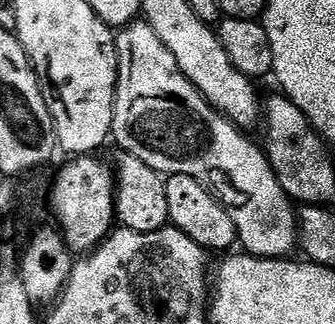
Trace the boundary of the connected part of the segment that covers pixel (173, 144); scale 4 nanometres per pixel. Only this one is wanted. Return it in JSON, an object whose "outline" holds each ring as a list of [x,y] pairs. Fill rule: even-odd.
{"outline":[[[144,22],[128,24],[116,33],[117,41],[117,93],[113,107],[113,135],[118,149],[127,154],[135,154],[139,162],[147,162],[151,170],[166,177],[187,174],[195,178],[214,193],[221,204],[231,214],[235,222],[240,247],[248,255],[263,256],[266,260],[276,260],[290,255],[292,248],[298,247],[297,213],[289,195],[279,186],[275,170],[271,170],[265,149],[260,143],[252,144],[246,133],[236,128],[226,116],[220,116],[199,94],[199,90],[179,70],[175,54],[163,46],[159,34]]]}

